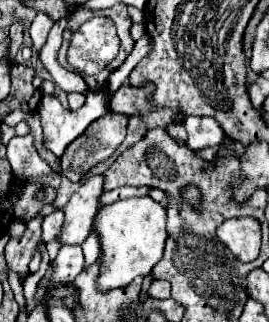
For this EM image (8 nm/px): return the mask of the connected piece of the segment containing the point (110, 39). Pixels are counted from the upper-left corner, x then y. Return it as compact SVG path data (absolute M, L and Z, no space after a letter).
M93 16L81 24L71 38L67 62L83 74L101 72L119 52L115 26L105 16Z

